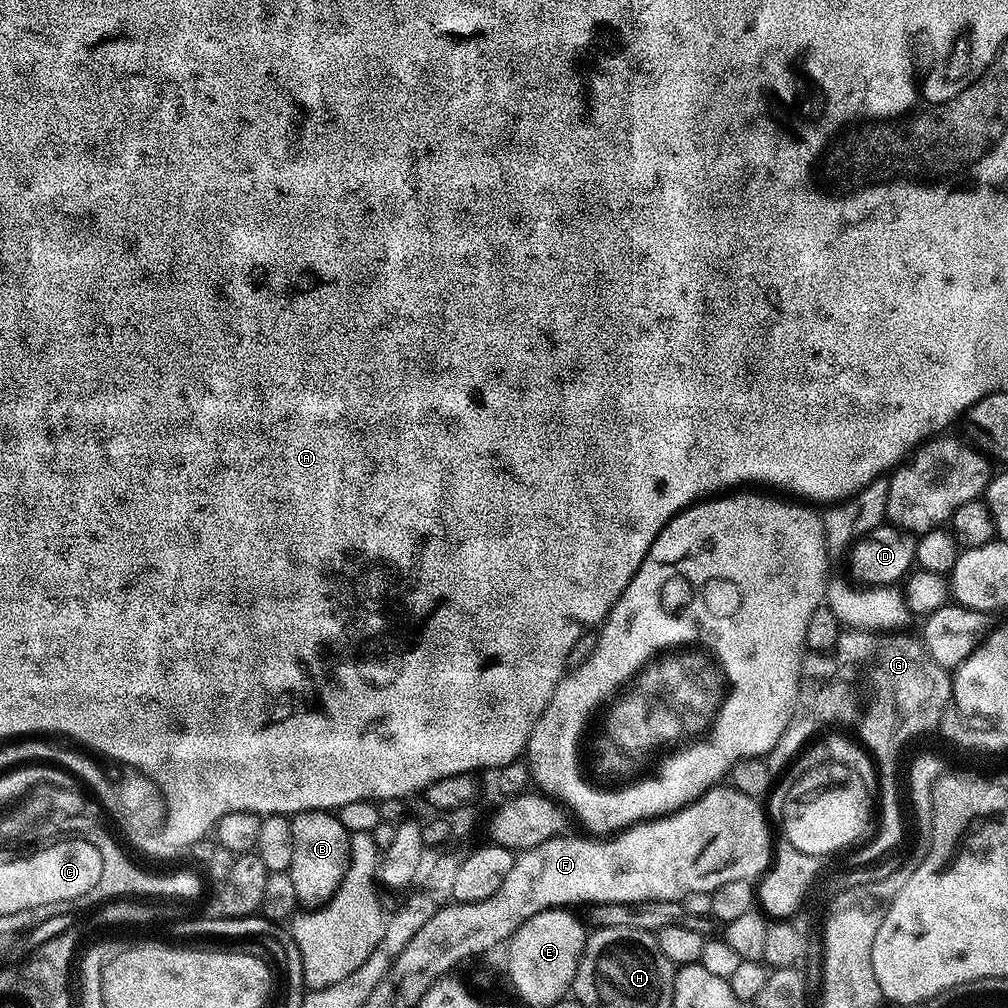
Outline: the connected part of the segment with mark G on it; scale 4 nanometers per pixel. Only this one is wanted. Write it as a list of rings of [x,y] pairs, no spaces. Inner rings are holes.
[[[863,630],[841,631],[831,652],[805,655],[800,670],[800,678],[808,678],[806,682],[810,682],[810,712],[816,712],[816,720],[830,720],[830,730],[843,730],[855,737],[864,751],[871,756],[880,777],[880,833],[869,844],[859,845],[861,865],[864,866],[879,861],[884,856],[883,852],[894,847],[896,839],[900,836],[900,792],[896,789],[896,767],[900,764],[900,755],[903,754],[904,747],[915,736],[920,736],[931,728],[939,729],[945,719],[944,711],[947,708],[949,710],[953,703],[952,677],[949,669],[932,659],[929,649],[919,639],[911,640],[908,636],[900,635],[904,634]]]

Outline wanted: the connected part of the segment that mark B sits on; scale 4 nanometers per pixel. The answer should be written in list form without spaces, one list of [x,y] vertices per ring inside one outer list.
[[[328,810],[298,812],[291,817],[294,830],[294,855],[290,858],[288,877],[298,890],[300,904],[319,906],[334,895],[348,869],[350,833],[342,826],[339,815]]]

